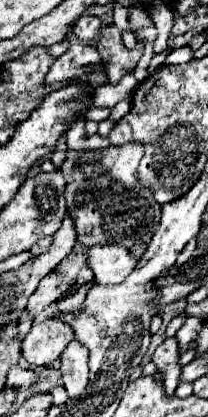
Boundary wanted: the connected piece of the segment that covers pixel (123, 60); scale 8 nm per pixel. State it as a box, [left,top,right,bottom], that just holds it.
[97,27,143,85]

